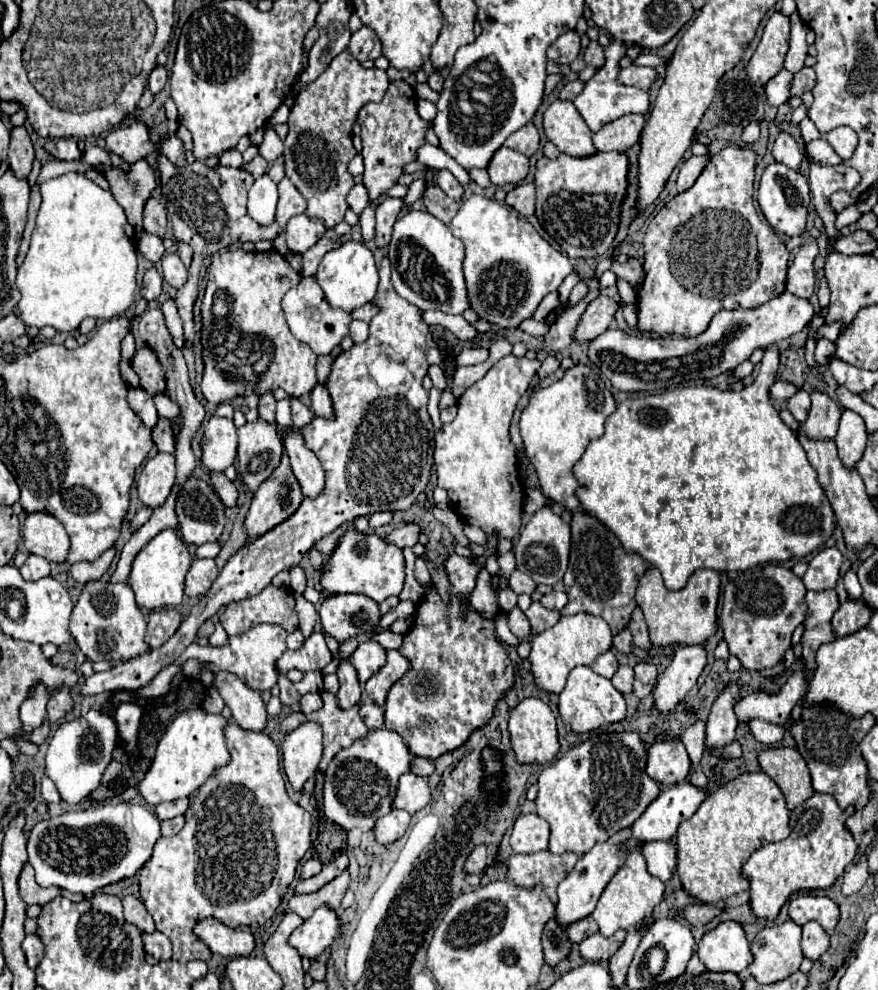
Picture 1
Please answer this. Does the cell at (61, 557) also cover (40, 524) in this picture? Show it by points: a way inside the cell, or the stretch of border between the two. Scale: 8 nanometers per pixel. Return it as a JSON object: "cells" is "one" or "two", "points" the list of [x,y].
{"cells":"one","points":[[51,541]]}

